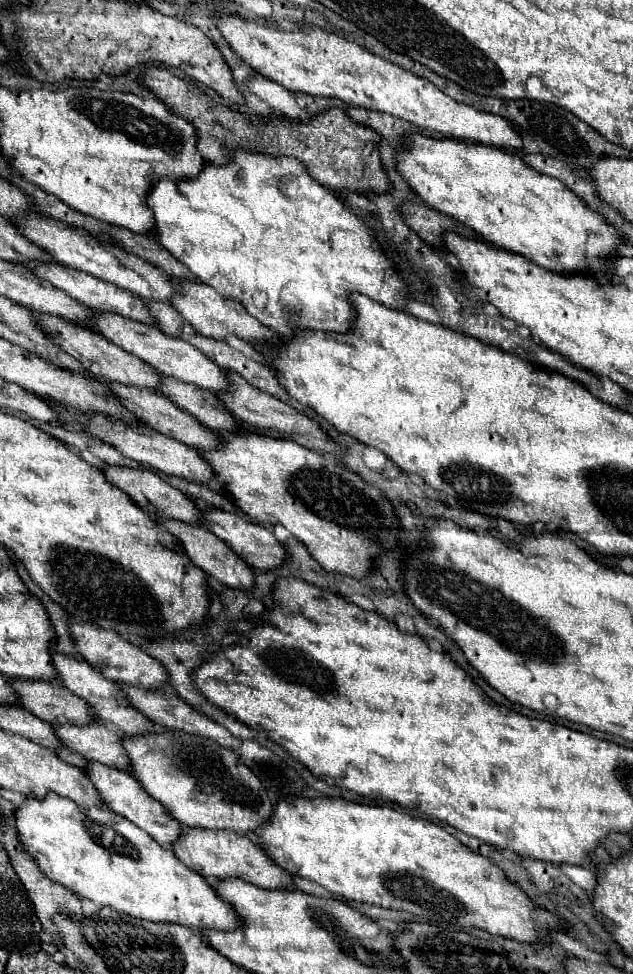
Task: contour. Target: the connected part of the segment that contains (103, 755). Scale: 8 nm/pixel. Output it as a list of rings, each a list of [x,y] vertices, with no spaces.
[[[100,723],[90,725],[56,725],[60,741],[88,761],[98,761],[116,769],[128,769],[128,757],[120,745],[120,735]]]

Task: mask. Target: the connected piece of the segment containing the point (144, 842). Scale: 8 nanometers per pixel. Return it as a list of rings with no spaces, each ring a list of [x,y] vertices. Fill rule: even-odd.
[[[48,793],[48,797],[44,797],[44,801],[36,801],[36,797],[26,797],[26,801],[14,809],[14,829],[18,831],[18,839],[20,839],[22,851],[24,851],[28,857],[32,857],[32,861],[36,861],[40,873],[42,873],[44,877],[48,877],[48,879],[52,879],[52,881],[64,885],[66,889],[72,889],[72,891],[74,891],[78,897],[82,897],[82,899],[90,899],[90,901],[96,903],[96,905],[108,905],[108,907],[116,909],[118,913],[126,913],[126,915],[130,915],[130,917],[148,919],[148,921],[154,921],[154,923],[164,923],[164,921],[166,921],[166,923],[178,923],[178,925],[184,925],[184,927],[190,927],[190,929],[196,929],[196,931],[206,929],[206,927],[210,927],[210,929],[222,929],[222,931],[240,927],[240,919],[238,919],[238,915],[234,913],[234,909],[232,909],[228,903],[224,903],[224,901],[212,891],[212,887],[204,883],[204,879],[202,879],[198,873],[194,873],[192,869],[188,869],[186,865],[182,865],[180,861],[176,861],[176,857],[174,857],[174,853],[172,853],[170,849],[164,849],[162,845],[158,845],[148,833],[144,833],[142,829],[138,829],[136,825],[132,825],[128,819],[124,819],[124,817],[112,813],[110,809],[102,809],[102,807],[88,807],[88,809],[84,809],[82,805],[76,805],[74,801],[68,801],[68,799],[64,799],[64,797],[56,797],[56,793]]]

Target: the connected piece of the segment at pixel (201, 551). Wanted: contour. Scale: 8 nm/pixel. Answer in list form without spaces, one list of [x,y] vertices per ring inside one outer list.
[[[154,519],[154,521],[156,521],[156,525],[166,529],[168,533],[172,533],[180,541],[180,545],[184,547],[184,551],[190,557],[190,561],[198,569],[202,569],[208,577],[218,579],[220,583],[224,583],[228,587],[234,587],[234,589],[248,589],[248,587],[252,587],[254,571],[248,565],[244,565],[244,561],[236,553],[232,553],[232,549],[228,549],[228,545],[224,541],[220,541],[216,535],[208,533],[200,525],[192,525],[190,527],[188,523],[182,523],[182,521],[176,521],[176,519]]]

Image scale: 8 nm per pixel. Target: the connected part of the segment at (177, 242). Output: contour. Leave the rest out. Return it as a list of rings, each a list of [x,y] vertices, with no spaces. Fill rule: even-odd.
[[[238,149],[238,151],[232,153],[230,161],[224,163],[224,165],[216,167],[214,163],[204,163],[202,171],[196,177],[180,179],[180,181],[160,177],[160,181],[156,185],[152,185],[152,189],[146,193],[146,205],[154,213],[154,229],[150,231],[150,237],[156,243],[160,243],[180,263],[184,263],[204,285],[210,285],[222,297],[228,297],[232,301],[240,301],[252,317],[256,317],[262,325],[268,325],[274,333],[280,333],[280,337],[292,335],[294,329],[338,331],[338,333],[348,331],[350,329],[348,325],[352,325],[352,321],[354,321],[354,309],[350,307],[350,301],[348,301],[350,293],[362,293],[362,295],[366,295],[366,297],[370,297],[378,303],[388,305],[388,307],[404,309],[402,301],[406,299],[406,285],[396,275],[394,265],[382,255],[380,245],[372,235],[372,229],[362,219],[358,219],[346,205],[342,205],[332,191],[328,191],[326,187],[322,187],[320,183],[310,179],[304,165],[294,157],[272,157],[272,155],[264,155],[264,153],[256,153],[256,151]]]

